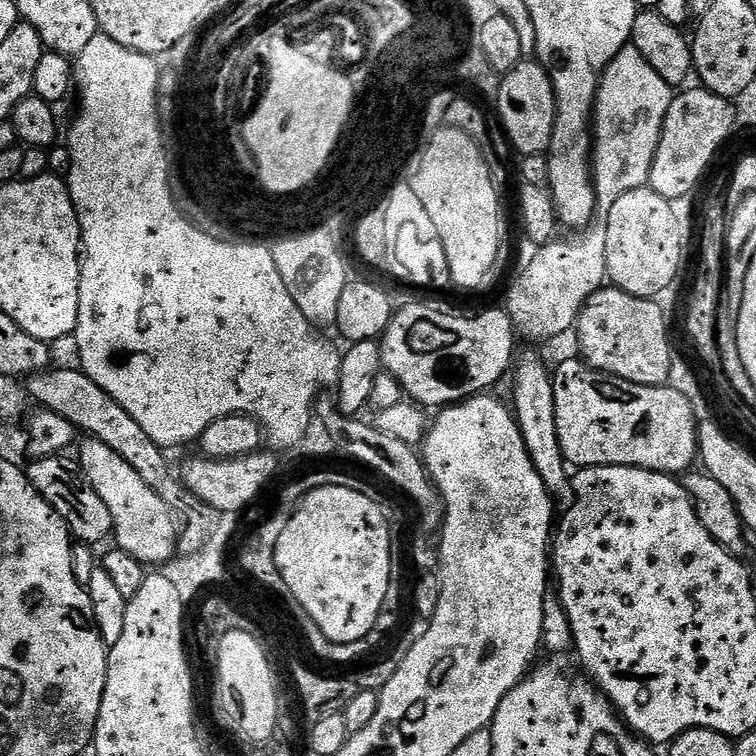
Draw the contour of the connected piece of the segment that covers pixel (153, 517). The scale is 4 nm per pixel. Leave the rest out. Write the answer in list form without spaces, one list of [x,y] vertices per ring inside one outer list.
[[[91,438],[83,441],[78,463],[80,471],[90,482],[90,486],[106,502],[110,510],[115,543],[134,558],[145,564],[167,565],[177,555],[178,520],[173,511],[158,493],[142,480],[140,474],[110,446]]]

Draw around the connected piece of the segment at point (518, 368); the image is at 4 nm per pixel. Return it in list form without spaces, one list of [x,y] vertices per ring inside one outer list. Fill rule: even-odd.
[[[528,350],[517,357],[512,379],[514,378],[513,415],[519,426],[523,441],[526,442],[527,452],[530,454],[534,468],[542,478],[543,484],[551,494],[555,507],[566,513],[574,502],[573,486],[570,470],[558,442],[557,408],[554,402],[554,390],[551,371],[547,370],[539,354]]]

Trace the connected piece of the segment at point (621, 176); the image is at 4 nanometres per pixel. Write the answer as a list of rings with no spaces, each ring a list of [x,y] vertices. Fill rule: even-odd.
[[[634,47],[624,48],[608,63],[594,105],[594,147],[590,163],[592,182],[596,185],[597,213],[607,214],[622,194],[647,185],[673,95],[673,85],[664,81]]]

